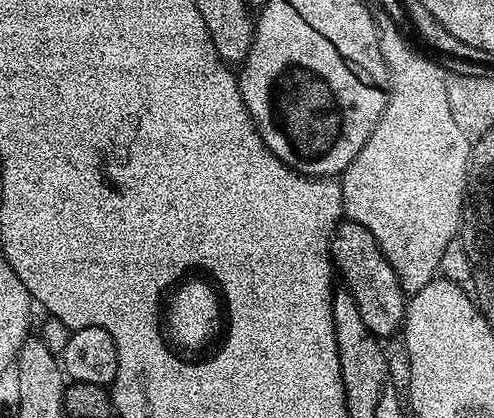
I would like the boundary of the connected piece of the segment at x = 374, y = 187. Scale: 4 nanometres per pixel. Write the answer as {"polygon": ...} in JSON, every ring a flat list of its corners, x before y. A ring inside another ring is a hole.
{"polygon":[[380,18,377,26,381,57,391,75,391,90,369,141,361,145,361,153,353,157,341,176,343,209,350,222,365,225,365,229,377,237,377,245,381,245,381,253,385,253,393,273,399,278,400,287,404,292,414,293,436,278,442,255,460,234,463,209,468,198,473,143,459,128,457,121,453,121,447,92,448,72,443,72,431,59,423,63,422,53,399,32,393,20]]}

